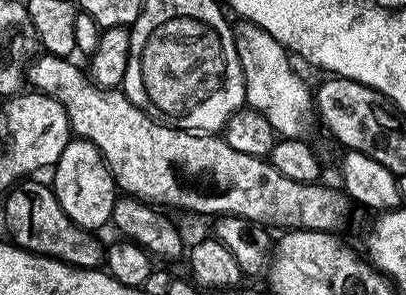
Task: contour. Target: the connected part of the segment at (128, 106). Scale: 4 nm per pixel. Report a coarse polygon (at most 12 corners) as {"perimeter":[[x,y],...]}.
{"perimeter":[[67,58],[25,78],[124,195],[328,232],[342,189],[154,122]]}

